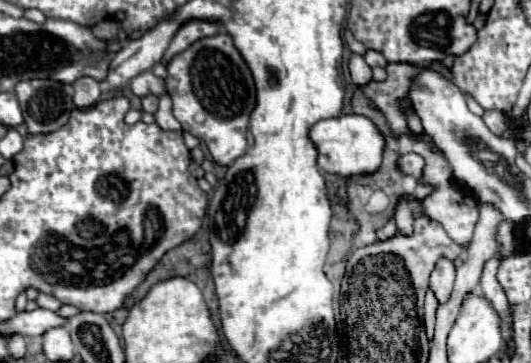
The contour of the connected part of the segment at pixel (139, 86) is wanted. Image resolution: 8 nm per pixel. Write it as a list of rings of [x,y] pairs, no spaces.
[[[143,72],[143,74],[139,74],[137,78],[133,78],[133,80],[129,82],[129,86],[131,86],[131,92],[133,92],[135,96],[139,96],[139,98],[145,98],[145,96],[149,96],[149,94],[153,94],[153,96],[165,94],[165,80],[157,78],[153,72]]]

